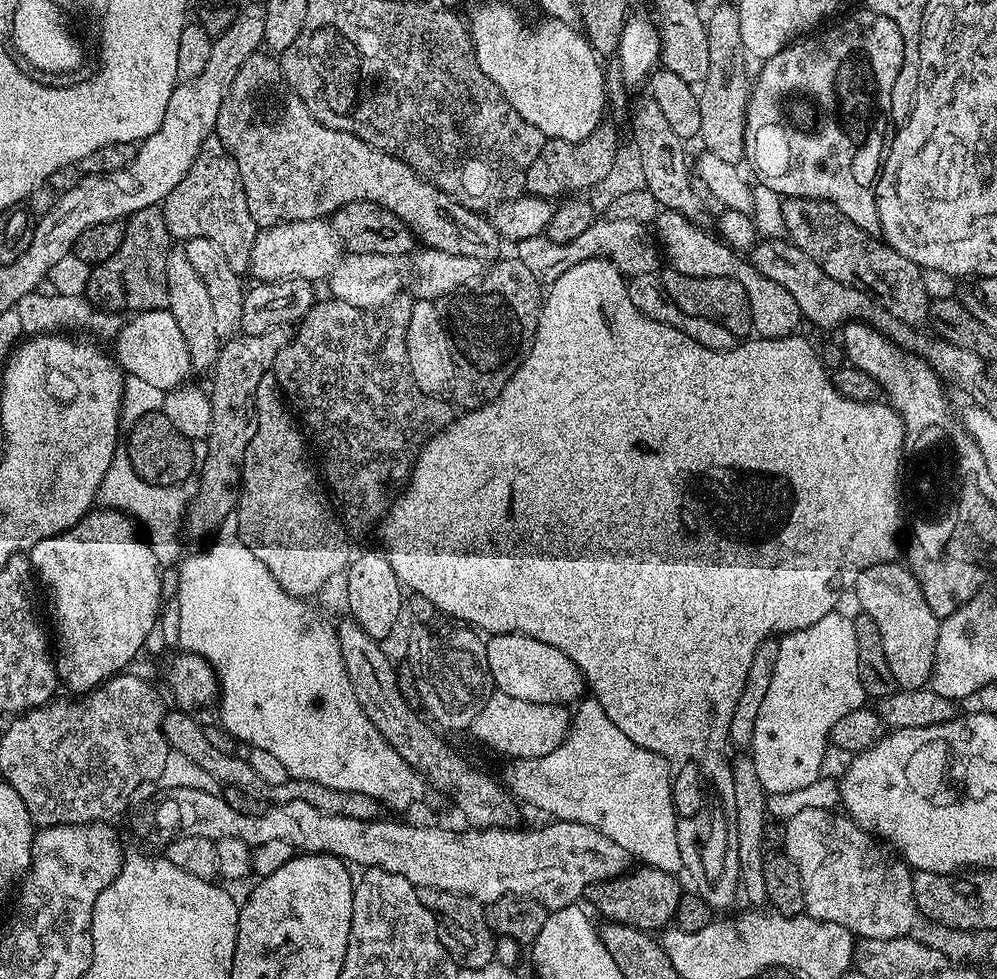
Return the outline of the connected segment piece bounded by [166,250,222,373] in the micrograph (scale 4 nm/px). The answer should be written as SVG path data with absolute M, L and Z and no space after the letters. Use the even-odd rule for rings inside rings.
M183 250L169 251L166 262L166 286L168 287L168 307L166 311L178 322L178 330L182 330L182 339L186 342L186 350L190 356L193 369L198 373L207 373L215 368L220 353L222 337L214 326L214 309L210 303L210 293L206 290L206 282L198 278L198 270L190 266L190 258L186 258Z

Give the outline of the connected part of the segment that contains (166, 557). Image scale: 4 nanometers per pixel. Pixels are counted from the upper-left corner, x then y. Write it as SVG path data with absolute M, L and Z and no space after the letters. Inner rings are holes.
M118 454L110 462L98 486L96 499L105 509L123 512L143 531L145 528L148 531L146 539L152 545L156 563L167 566L180 556L180 532L182 536L182 525L185 523L192 497L196 494L197 481L193 479L185 483L182 488L176 488L176 492L156 492L156 488L144 488L144 484L140 484L142 478L136 480L137 476L139 475L132 469L132 463L128 461L127 455Z

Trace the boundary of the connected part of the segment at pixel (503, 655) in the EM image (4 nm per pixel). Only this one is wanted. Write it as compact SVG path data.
M520 632L489 635L486 662L490 666L490 680L495 691L510 694L510 698L522 698L522 702L572 706L586 692L583 674L566 654L562 654L562 650L554 650L554 646L546 646L546 642L538 642L538 638L523 636Z

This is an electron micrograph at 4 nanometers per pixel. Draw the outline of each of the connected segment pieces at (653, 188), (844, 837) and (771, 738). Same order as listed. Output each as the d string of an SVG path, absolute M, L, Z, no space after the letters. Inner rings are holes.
M650 94L644 97L632 108L632 140L640 151L640 172L644 175L643 187L657 200L661 209L691 213L692 188L688 185L690 176L690 160L684 157L685 141L674 134L670 122L666 122L658 102Z
M833 809L799 810L783 827L786 830L784 851L798 866L804 891L804 912L807 915L844 926L853 936L865 940L889 940L907 936L913 931L911 928L918 921L912 885L913 869L899 855L889 851L873 833L864 831L848 815Z
M839 611L826 614L826 618L818 618L814 626L787 633L779 641L774 678L770 678L770 687L766 690L762 707L758 709L758 718L754 718L754 734L750 745L754 770L758 770L758 779L767 793L786 794L801 790L820 779L824 772L824 755L830 752L834 722L838 722L838 718L846 718L846 714L852 710L865 707L866 697L858 678L856 626L851 615L840 615Z

